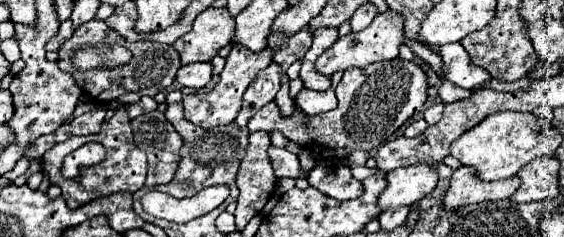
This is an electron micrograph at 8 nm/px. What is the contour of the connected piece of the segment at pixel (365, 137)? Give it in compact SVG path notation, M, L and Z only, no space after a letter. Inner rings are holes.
M401 58L377 62L367 68L347 68L335 90L339 100L335 110L317 116L295 110L289 118L281 118L275 102L269 102L249 120L249 130L279 130L287 140L307 148L311 154L317 154L317 158L343 160L355 150L375 152L395 130L423 110L427 90L427 74L421 70L421 66Z

